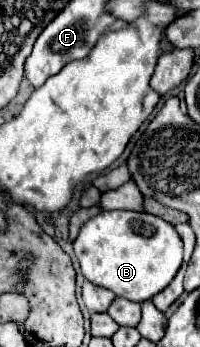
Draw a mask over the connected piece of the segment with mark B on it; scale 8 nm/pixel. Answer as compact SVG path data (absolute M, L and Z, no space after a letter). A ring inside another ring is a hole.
M103 211L89 219L73 241L73 249L87 281L135 303L163 291L183 263L183 241L175 227L155 215L135 211Z

